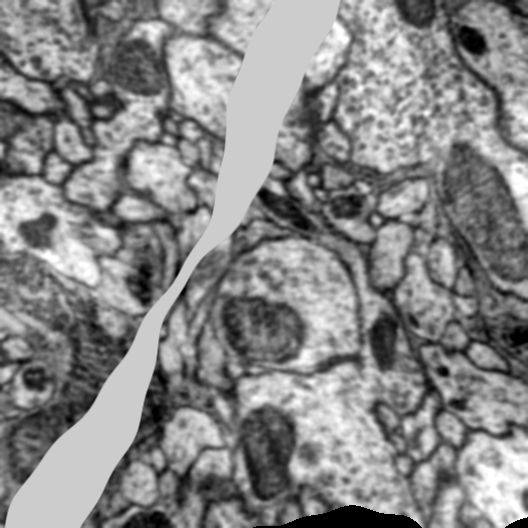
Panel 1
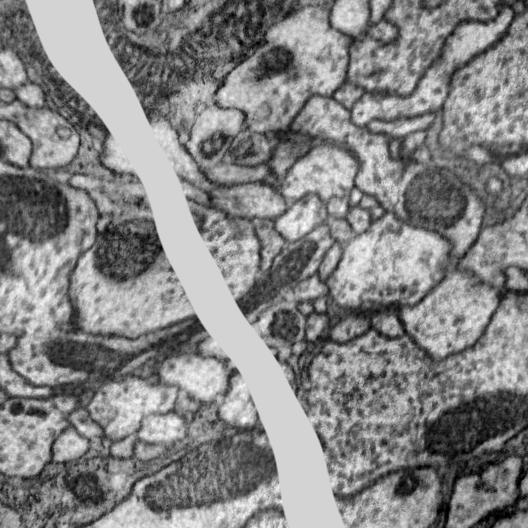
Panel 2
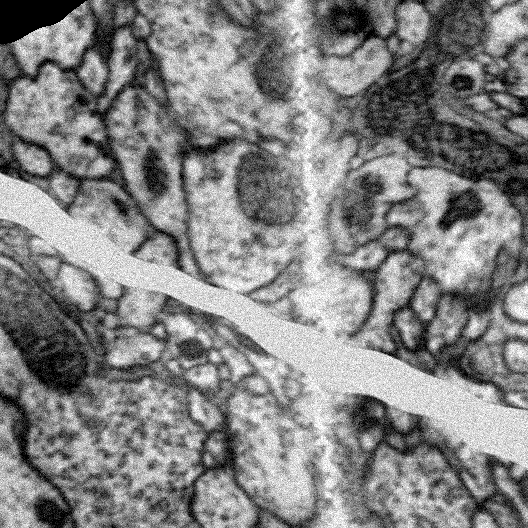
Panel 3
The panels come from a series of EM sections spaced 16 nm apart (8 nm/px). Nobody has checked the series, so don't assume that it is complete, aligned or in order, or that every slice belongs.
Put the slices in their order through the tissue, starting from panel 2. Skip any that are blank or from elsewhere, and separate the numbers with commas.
2, 1, 3

